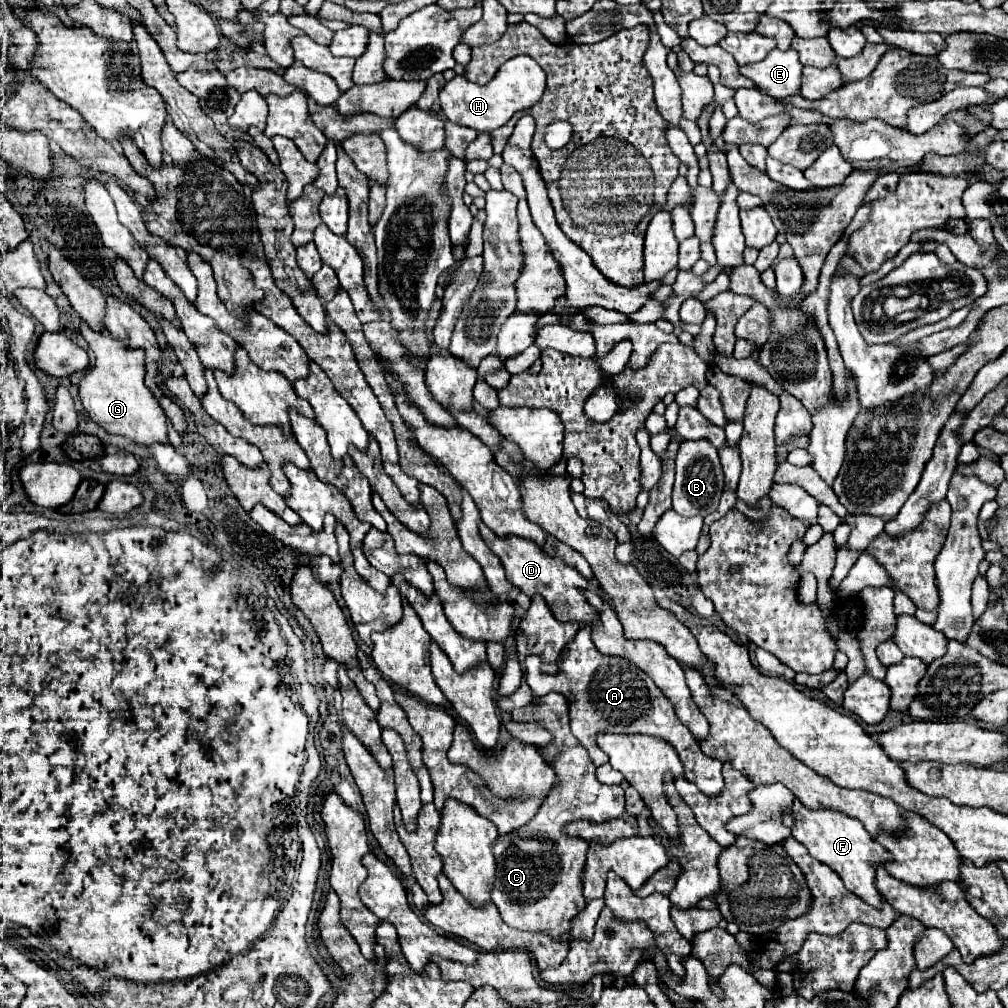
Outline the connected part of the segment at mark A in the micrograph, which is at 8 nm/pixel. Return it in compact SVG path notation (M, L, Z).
M584 625L576 639L568 643L568 647L562 653L560 673L558 675L542 675L540 663L536 657L526 657L526 683L532 689L534 695L542 697L550 691L562 693L564 697L576 697L576 701L570 705L570 727L574 737L586 747L590 759L596 763L596 767L604 765L604 751L594 743L594 737L598 733L642 733L666 739L674 745L682 765L684 765L684 777L692 781L702 793L706 795L718 795L724 787L722 781L722 763L718 759L710 759L700 751L700 745L696 737L690 733L690 729L678 721L672 703L662 695L662 691L638 669L634 663L622 659L622 657L610 657L602 655L596 645L592 643L592 629L590 625Z

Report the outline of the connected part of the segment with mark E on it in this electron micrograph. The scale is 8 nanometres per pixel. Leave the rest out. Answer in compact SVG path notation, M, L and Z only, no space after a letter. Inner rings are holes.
M772 49L762 61L740 67L740 73L756 83L762 93L774 99L796 95L802 83L802 63L794 49Z

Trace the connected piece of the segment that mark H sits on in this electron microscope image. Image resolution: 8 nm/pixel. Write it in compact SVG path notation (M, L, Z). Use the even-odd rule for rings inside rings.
M518 55L510 61L506 61L498 69L494 79L490 79L486 85L470 83L462 75L456 75L454 79L450 79L444 85L444 89L440 91L440 107L448 121L476 129L480 133L494 131L494 129L502 127L514 113L524 111L524 109L532 107L534 103L538 103L544 89L546 89L546 75L544 75L542 67L532 57Z

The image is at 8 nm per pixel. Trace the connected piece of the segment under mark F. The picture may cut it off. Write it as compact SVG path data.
M798 799L792 801L790 815L794 819L794 825L790 827L792 837L802 843L814 859L834 869L848 891L852 891L872 907L882 907L880 893L874 885L874 869L876 865L884 865L892 857L880 843L872 839L872 835L862 827L862 823L858 823L858 819L842 815L840 811L810 811Z

